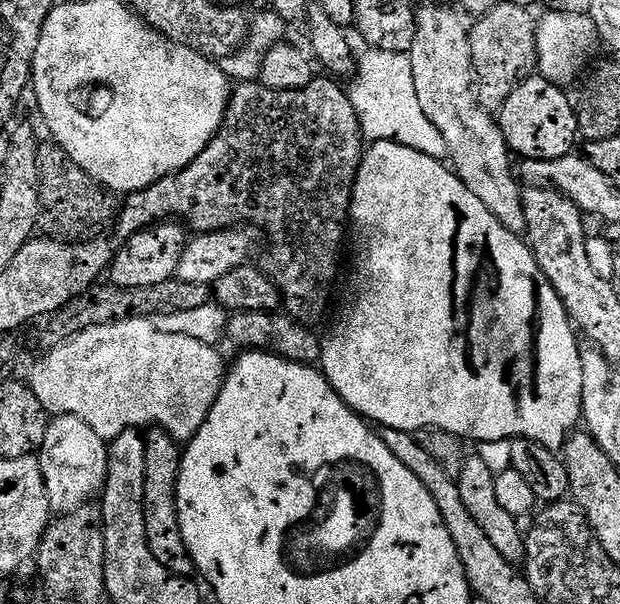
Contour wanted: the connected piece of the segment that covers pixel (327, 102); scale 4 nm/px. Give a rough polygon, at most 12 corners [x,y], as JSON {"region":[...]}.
{"region":[[241,83],[121,239],[252,227],[298,321],[329,301],[363,134],[348,92]]}

